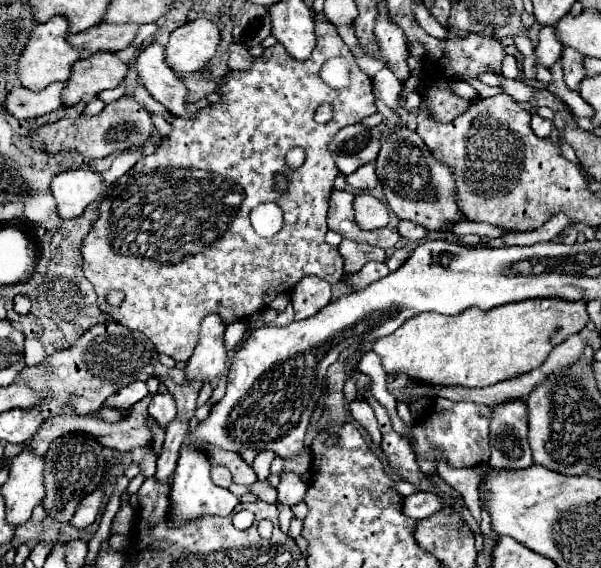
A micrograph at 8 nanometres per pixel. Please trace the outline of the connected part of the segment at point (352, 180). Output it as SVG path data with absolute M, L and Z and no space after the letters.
M374 164L360 166L356 172L346 176L346 184L358 188L358 190L372 190L378 184L378 178L374 174Z

